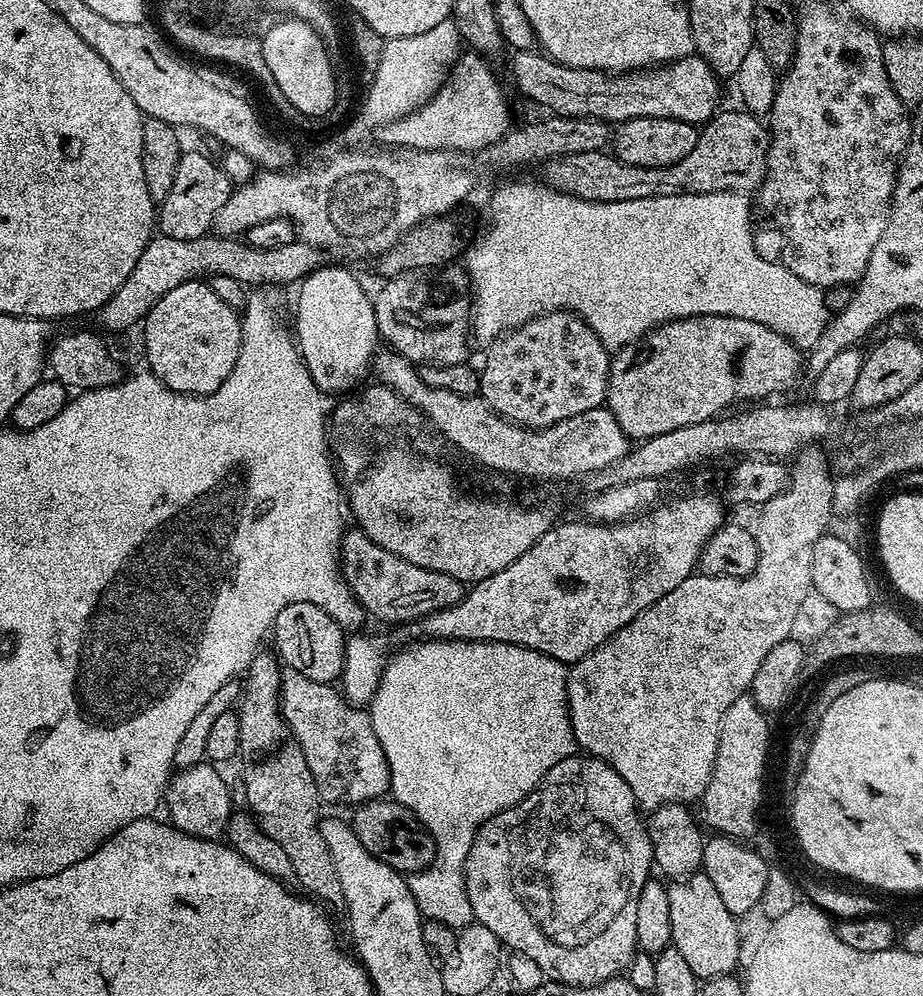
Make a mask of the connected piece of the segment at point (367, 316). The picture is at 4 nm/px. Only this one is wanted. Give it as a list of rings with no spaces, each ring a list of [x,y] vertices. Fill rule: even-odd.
[[[331,266],[316,268],[310,275],[299,281],[299,288],[300,293],[296,296],[294,339],[300,349],[300,356],[304,359],[304,365],[310,370],[310,378],[322,394],[328,394],[328,392],[351,393],[361,383],[359,380],[363,378],[364,371],[367,368],[369,371],[378,351],[373,297],[369,293],[368,296],[364,293],[359,278],[348,268],[331,268]]]

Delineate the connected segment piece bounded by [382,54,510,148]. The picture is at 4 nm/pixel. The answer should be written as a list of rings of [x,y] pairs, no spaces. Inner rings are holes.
[[[461,55],[448,73],[446,82],[416,111],[382,128],[385,145],[402,148],[460,148],[460,140],[491,142],[501,139],[510,127],[508,100],[499,84],[488,76],[481,57]]]

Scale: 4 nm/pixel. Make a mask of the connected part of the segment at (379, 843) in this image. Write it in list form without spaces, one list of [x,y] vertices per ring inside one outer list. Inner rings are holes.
[[[367,800],[353,812],[356,813],[350,816],[350,823],[354,834],[358,834],[358,842],[362,842],[362,846],[366,846],[374,858],[386,862],[395,872],[420,872],[436,857],[436,843],[432,841],[432,835],[425,830],[420,819],[397,800]]]

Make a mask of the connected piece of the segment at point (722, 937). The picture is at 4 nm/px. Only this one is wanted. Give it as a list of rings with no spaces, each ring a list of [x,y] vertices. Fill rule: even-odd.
[[[703,871],[693,876],[676,878],[668,884],[670,894],[670,930],[672,931],[671,947],[686,958],[690,970],[701,980],[715,976],[727,976],[735,973],[736,963],[740,960],[740,928],[737,917],[726,910],[714,882],[705,876]]]

